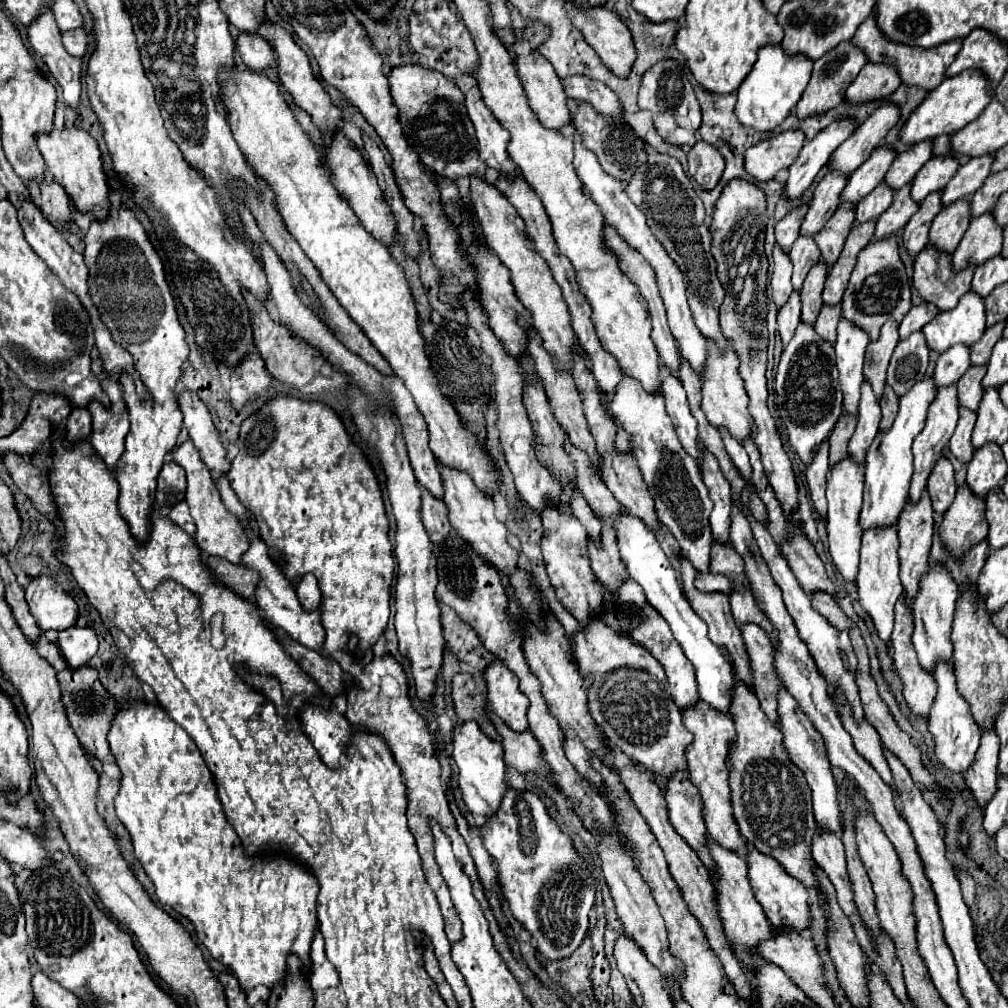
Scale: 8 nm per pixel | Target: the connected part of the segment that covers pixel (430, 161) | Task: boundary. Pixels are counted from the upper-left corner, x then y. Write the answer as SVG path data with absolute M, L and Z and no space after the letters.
M409 64L395 66L387 74L387 80L393 102L399 110L403 136L429 170L451 180L457 180L461 176L485 176L487 166L479 158L475 128L467 116L465 96L449 78L435 70L425 70L421 66Z

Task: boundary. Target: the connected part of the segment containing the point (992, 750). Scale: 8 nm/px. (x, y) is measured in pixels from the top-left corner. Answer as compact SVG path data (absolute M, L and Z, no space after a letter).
M995 730L983 732L975 762L971 764L971 770L967 770L965 776L971 798L975 800L979 810L987 808L987 802L991 802L997 790L997 754L999 754L999 738Z

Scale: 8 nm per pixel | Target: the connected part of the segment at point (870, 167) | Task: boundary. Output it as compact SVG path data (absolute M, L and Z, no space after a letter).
M875 148L865 164L861 164L847 180L845 190L841 192L839 204L859 204L877 184L885 178L891 162L895 160L895 152L891 148Z

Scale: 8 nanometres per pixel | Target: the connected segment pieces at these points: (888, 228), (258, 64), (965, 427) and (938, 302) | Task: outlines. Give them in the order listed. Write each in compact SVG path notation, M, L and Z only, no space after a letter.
M909 184L903 186L903 188L899 188L899 190L895 190L893 204L879 216L873 238L879 240L883 236L897 234L909 222L909 218L917 212L917 206L919 204L913 202L911 196L909 196Z
M239 32L235 38L235 48L243 64L251 70L265 70L269 66L275 66L275 52L259 34Z
M961 408L959 410L959 422L957 422L957 428L951 436L951 442L949 442L949 450L953 452L953 456L961 462L961 464L969 464L971 458L973 458L973 444L971 444L971 432L973 432L973 426L975 426L975 420L977 420L977 414L967 410L967 408Z
M927 246L917 258L913 266L913 288L927 304L935 304L939 310L953 310L963 294L971 290L971 278L975 266L953 274L951 256L935 254Z

